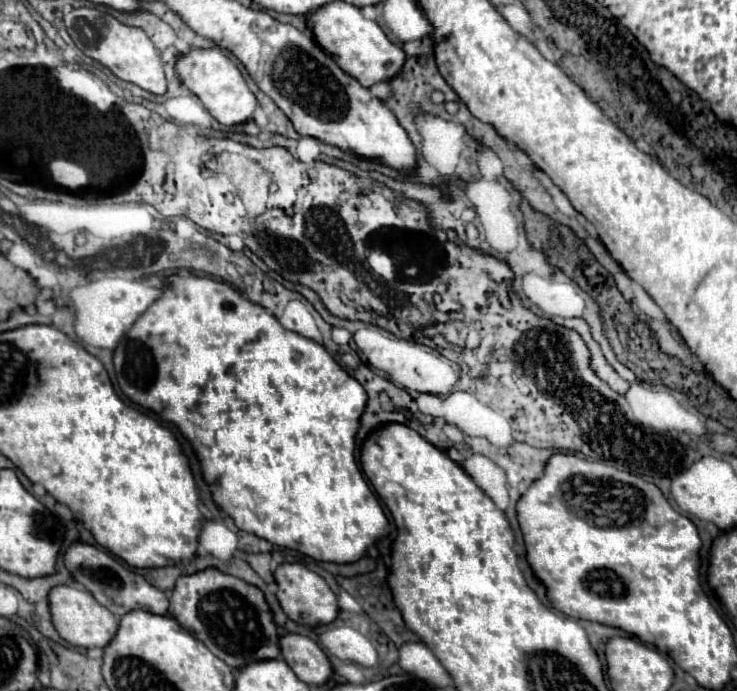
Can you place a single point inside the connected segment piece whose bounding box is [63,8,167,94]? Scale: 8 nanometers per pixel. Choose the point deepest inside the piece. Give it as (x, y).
(127, 52)

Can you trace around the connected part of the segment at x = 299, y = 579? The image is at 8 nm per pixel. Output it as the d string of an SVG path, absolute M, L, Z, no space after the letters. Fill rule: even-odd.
M281 564L275 570L275 582L279 586L277 590L277 600L283 608L283 612L297 624L315 628L331 624L337 614L339 614L339 604L337 604L337 594L329 588L329 584L313 570L309 570L303 564Z

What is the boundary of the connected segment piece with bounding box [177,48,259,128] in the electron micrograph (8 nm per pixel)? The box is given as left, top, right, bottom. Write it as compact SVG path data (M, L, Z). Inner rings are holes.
M215 48L207 50L191 50L177 62L177 72L183 84L201 100L201 104L223 124L223 126L239 126L253 120L255 108L259 106L255 94L249 90L239 68Z

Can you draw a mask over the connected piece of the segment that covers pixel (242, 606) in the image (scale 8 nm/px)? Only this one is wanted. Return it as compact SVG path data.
M215 568L193 576L181 576L171 594L169 614L233 670L239 670L249 662L275 660L281 656L277 624L263 592L257 586Z

